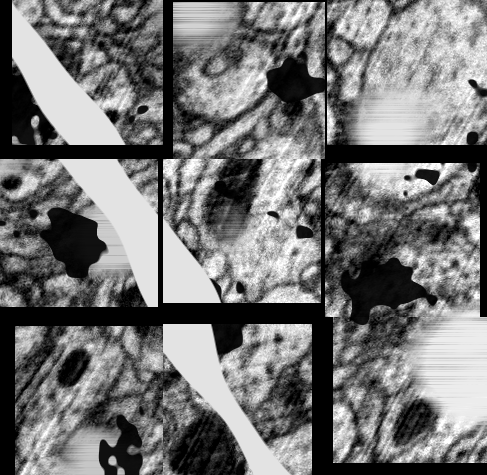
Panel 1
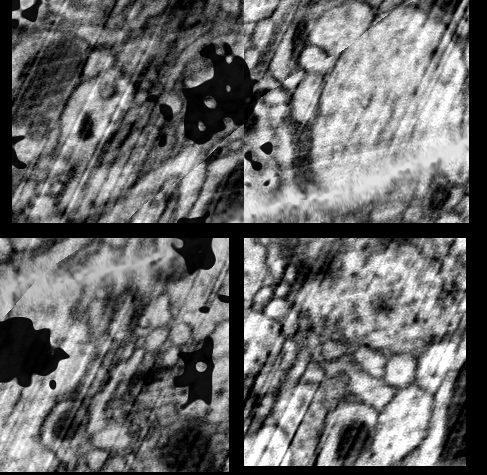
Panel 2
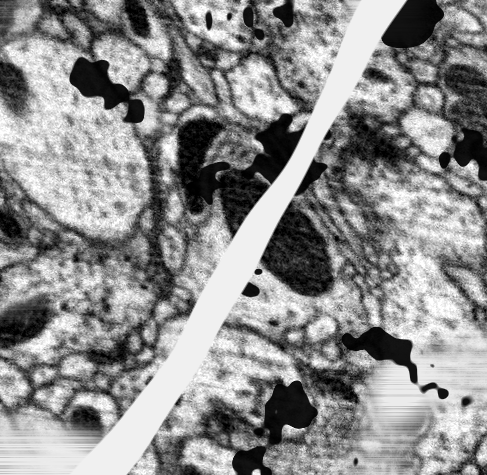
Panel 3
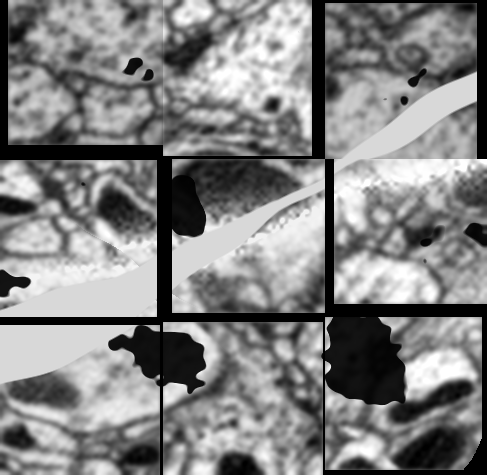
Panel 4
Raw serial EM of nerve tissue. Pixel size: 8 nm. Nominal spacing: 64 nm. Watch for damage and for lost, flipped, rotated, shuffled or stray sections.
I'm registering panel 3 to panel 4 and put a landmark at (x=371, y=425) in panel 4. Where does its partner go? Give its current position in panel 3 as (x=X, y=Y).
(x=162, y=451)

